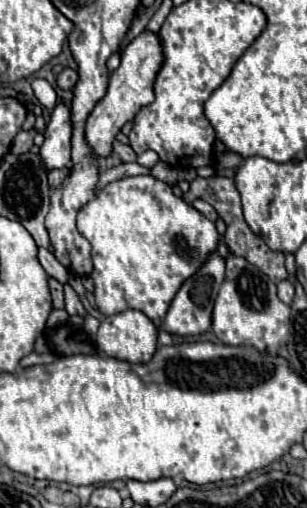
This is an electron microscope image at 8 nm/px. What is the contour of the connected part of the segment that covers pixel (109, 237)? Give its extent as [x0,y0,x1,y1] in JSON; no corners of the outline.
[77,176,219,324]

